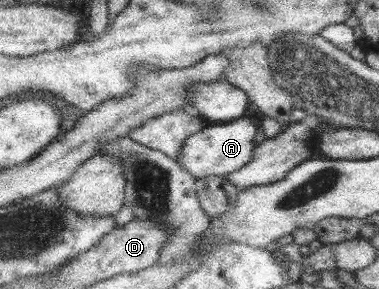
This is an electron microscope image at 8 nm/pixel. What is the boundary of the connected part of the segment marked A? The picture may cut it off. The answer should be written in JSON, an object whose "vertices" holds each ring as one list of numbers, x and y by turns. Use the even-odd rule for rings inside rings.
{"vertices":[[242,117,219,124,220,126,206,126,202,132,193,134,185,142,178,162,197,179,207,176,227,177,254,160,257,147,256,136,258,136,256,122,252,118]]}

